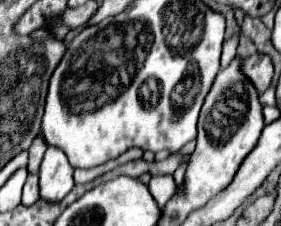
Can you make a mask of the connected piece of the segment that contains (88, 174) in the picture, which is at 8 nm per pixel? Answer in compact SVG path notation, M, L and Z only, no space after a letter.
M107 163L91 169L75 169L75 183L87 183L93 181L97 175L103 175L107 171Z

